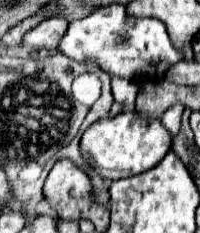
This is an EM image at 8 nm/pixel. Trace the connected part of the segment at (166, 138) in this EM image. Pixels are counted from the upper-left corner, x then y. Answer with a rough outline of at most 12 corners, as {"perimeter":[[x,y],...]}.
{"perimeter":[[134,110],[104,117],[82,153],[108,179],[156,167],[172,135]]}

